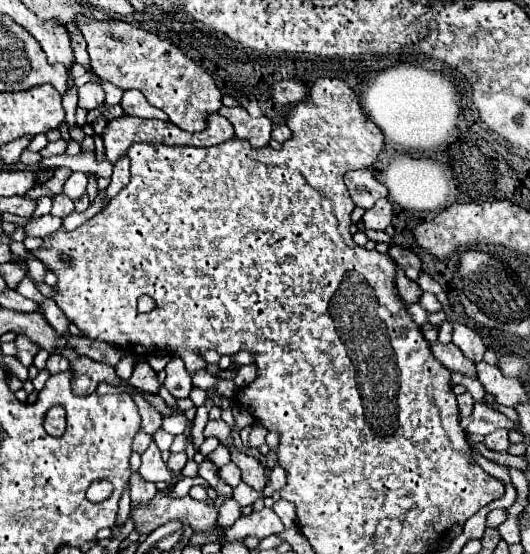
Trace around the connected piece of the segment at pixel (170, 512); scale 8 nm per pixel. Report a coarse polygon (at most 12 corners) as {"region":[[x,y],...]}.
{"region":[[177,479],[149,503],[131,507],[135,531],[149,535],[173,519],[197,531],[213,531],[213,507],[189,495],[171,497]]}

